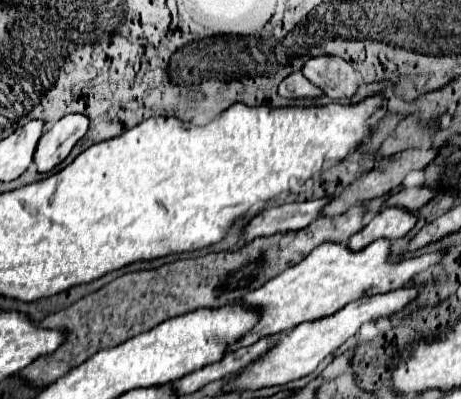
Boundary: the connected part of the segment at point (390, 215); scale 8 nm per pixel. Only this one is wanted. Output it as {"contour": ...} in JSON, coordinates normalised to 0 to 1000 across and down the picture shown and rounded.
{"contour":[[[839,519],[831,529],[822,529],[792,574],[783,574],[779,584],[770,584],[753,614],[757,624],[774,629],[774,624],[792,624],[792,614],[818,604],[818,599],[866,599],[874,594],[905,554],[900,534],[887,534],[879,524],[861,524],[861,519]]]}

